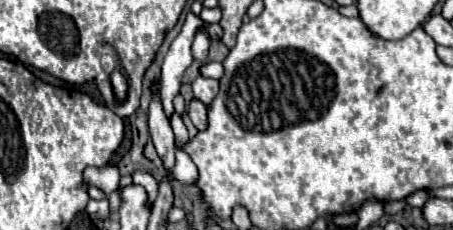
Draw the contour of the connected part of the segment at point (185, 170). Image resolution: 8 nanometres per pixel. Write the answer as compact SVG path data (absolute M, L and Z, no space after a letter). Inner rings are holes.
M181 149L177 151L177 161L175 161L173 173L185 185L193 185L197 181L197 167L193 165L191 157L185 151L181 151Z

